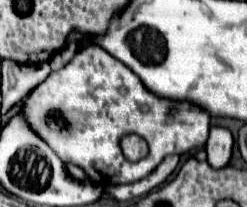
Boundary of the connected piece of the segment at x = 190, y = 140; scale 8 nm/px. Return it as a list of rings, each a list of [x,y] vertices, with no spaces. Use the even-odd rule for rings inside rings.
[[[88,43],[86,47],[82,47],[66,67],[50,73],[50,77],[26,97],[22,111],[32,131],[36,131],[36,135],[40,135],[40,139],[44,139],[44,143],[48,143],[52,151],[56,151],[62,163],[66,165],[72,163],[84,169],[84,173],[94,183],[104,187],[110,187],[114,183],[116,185],[136,183],[148,177],[162,163],[166,155],[182,155],[190,149],[204,147],[208,139],[208,131],[210,131],[210,117],[204,111],[200,111],[198,107],[192,107],[186,101],[184,103],[168,101],[168,99],[160,99],[152,95],[124,63],[120,63],[118,59],[108,55],[100,45],[94,45],[94,43]],[[128,133],[140,135],[150,149],[148,155],[136,163],[128,161],[120,149],[120,139],[122,135],[128,135]]]

